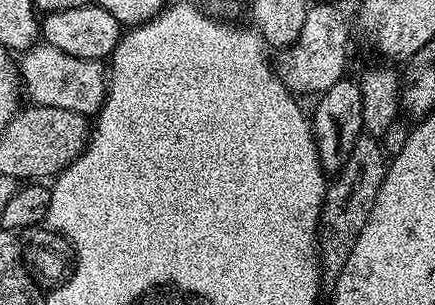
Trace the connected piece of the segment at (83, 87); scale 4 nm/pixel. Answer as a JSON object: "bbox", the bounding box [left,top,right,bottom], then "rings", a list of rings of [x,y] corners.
{"bbox":[18,44,106,116],"rings":[[[36,44],[19,55],[18,69],[23,93],[27,97],[29,94],[35,105],[66,108],[66,112],[78,112],[85,116],[99,114],[104,106],[106,66],[103,61],[70,56],[53,46]]]}

